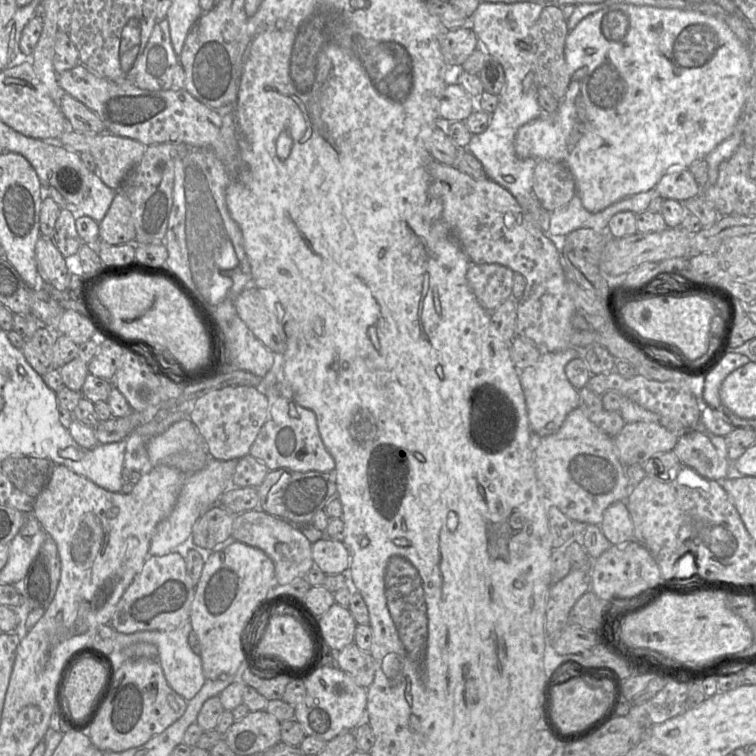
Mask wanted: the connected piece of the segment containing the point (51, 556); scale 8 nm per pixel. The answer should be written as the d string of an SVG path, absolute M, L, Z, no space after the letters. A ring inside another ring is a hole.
M47 534L37 556L29 566L27 574L19 583L14 585L23 596L23 604L19 608L13 608L18 612L18 626L16 630L11 633L22 634L22 638L24 637L28 632L25 630L25 621L27 619L28 612L34 609L44 609L46 611L55 597L60 577L61 563L57 545Z

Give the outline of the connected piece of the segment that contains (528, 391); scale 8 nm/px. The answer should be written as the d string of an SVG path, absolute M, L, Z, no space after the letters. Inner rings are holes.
M574 347L563 351L542 353L534 366L520 371L531 430L538 437L556 433L567 415L579 407L579 392L569 382L565 374L565 366L581 355L582 351Z

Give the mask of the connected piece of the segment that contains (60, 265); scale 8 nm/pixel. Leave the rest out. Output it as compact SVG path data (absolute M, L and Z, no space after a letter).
M40 236L36 243L35 259L38 274L45 284L58 290L65 290L70 286L72 275L67 269L64 256L52 239Z

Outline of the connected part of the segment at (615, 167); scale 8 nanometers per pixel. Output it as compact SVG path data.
M615 3L592 13L585 17L566 37L565 42L565 62L568 70L569 82L564 98L559 102L558 111L556 114L549 116L540 116L539 118L526 123L521 126L516 133L514 140L514 147L517 156L521 159L536 159L536 160L551 160L565 164L572 173L575 184L576 193L580 197L582 205L586 210L592 213L602 211L610 205L635 194L646 192L655 189L659 180L669 171L676 168L689 168L689 166L699 159L704 159L711 151L713 151L720 143L727 139L734 131L738 121L740 120L743 110L747 101L747 94L752 78L752 60L749 47L741 42L738 37L732 32L728 25L711 16L690 10L670 9L670 8L657 8L653 6L636 6L625 3Z

